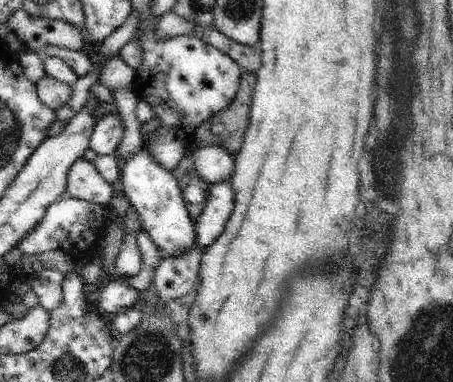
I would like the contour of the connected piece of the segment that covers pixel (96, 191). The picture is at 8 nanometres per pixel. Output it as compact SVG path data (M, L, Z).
M84 157L70 167L66 183L66 196L79 198L89 203L108 206L115 194L113 185L98 172L96 165Z

